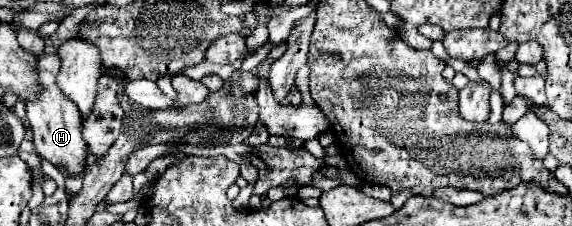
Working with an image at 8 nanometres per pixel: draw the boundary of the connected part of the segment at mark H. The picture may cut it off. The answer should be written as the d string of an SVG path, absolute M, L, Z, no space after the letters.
M42 54L38 64L38 80L42 86L42 94L36 98L36 102L28 102L26 116L32 126L32 144L36 152L52 162L54 166L64 166L72 178L80 176L80 172L86 168L88 148L82 138L82 116L76 110L76 104L72 104L56 86L56 76L60 70L60 56L58 54Z

